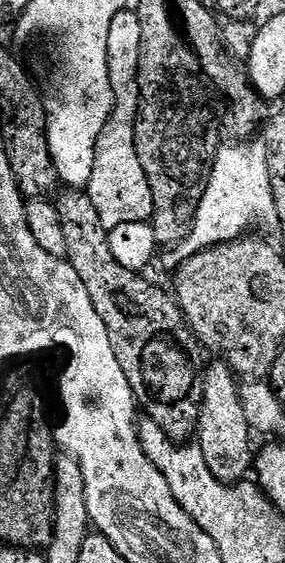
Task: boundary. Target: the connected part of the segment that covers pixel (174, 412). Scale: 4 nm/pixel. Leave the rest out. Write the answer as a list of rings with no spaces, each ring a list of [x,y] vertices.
[[[61,189],[54,201],[66,235],[68,263],[74,272],[78,272],[82,284],[86,284],[86,292],[90,292],[90,300],[94,300],[94,308],[98,308],[98,316],[102,316],[102,324],[106,324],[114,356],[118,364],[122,364],[122,372],[126,372],[126,380],[134,392],[139,409],[143,413],[145,410],[150,421],[160,426],[165,438],[176,444],[187,443],[187,438],[191,439],[195,435],[196,421],[200,419],[206,354],[196,339],[196,333],[184,319],[179,302],[174,300],[169,291],[167,294],[162,287],[151,286],[143,273],[122,268],[122,264],[114,260],[114,252],[110,252],[109,231],[102,224],[98,208],[94,208],[94,200],[90,200],[87,189]]]

